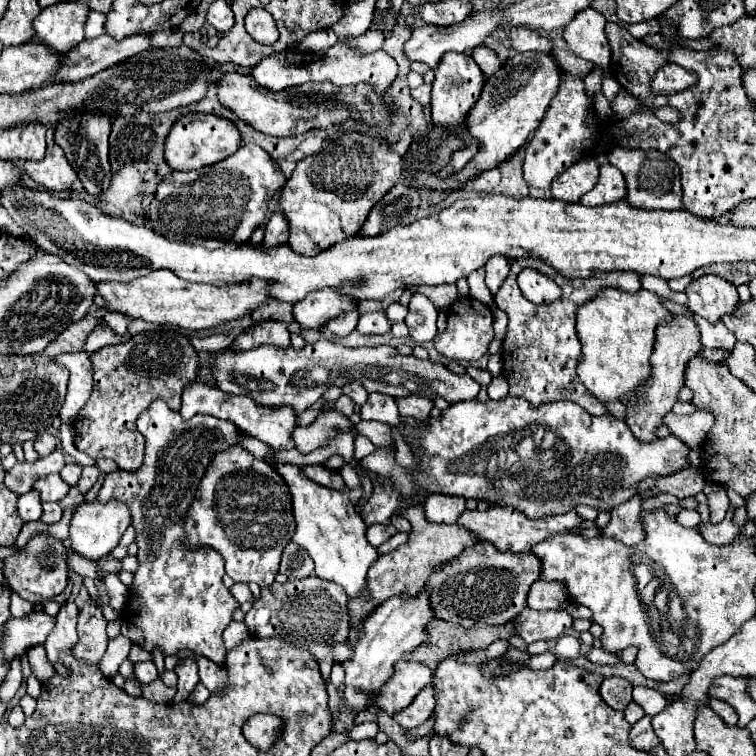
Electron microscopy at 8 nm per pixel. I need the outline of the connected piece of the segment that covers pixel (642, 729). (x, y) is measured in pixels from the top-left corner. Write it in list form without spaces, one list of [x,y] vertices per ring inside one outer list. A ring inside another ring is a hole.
[[[644,716],[644,718],[640,718],[640,720],[632,726],[632,730],[630,730],[630,744],[632,744],[634,748],[638,748],[638,750],[650,752],[654,746],[660,744],[658,736],[656,736],[654,730],[652,730],[650,720],[652,720],[650,716]]]

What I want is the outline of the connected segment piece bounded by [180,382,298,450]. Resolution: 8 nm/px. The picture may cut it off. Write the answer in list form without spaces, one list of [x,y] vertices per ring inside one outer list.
[[[192,382],[182,394],[180,416],[184,420],[190,420],[196,414],[208,414],[214,418],[230,420],[240,428],[240,432],[262,440],[264,444],[268,444],[274,450],[292,450],[294,448],[292,432],[296,428],[298,414],[290,406],[262,406],[262,404],[256,404],[254,400],[250,400],[248,396],[228,396],[228,394],[220,392],[214,384]]]

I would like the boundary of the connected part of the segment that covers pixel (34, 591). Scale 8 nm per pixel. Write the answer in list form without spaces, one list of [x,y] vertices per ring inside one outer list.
[[[36,534],[30,538],[30,542],[22,548],[22,552],[4,558],[4,568],[2,574],[8,582],[8,586],[24,600],[30,602],[46,602],[52,600],[54,596],[62,594],[68,582],[68,566],[64,560],[64,540],[58,540],[50,534]]]

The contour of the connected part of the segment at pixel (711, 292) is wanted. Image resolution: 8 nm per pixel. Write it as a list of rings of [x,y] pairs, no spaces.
[[[702,276],[688,284],[684,290],[688,296],[688,308],[706,318],[710,324],[720,322],[724,314],[730,314],[738,302],[736,286],[728,284],[720,276]]]

